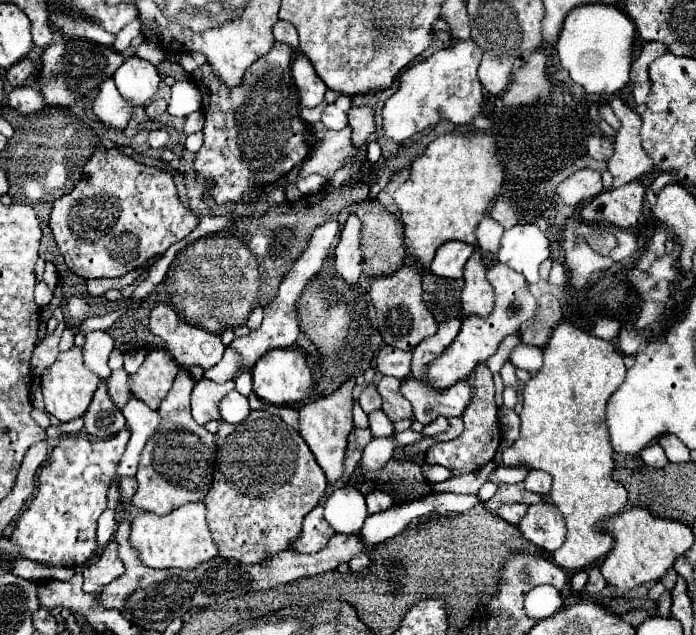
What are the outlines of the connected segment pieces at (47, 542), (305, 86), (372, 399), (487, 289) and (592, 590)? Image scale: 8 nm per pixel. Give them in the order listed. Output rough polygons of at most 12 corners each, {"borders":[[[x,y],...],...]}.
{"borders":[[[131,432],[69,434],[11,534],[21,558],[81,566]],[[305,56],[291,64],[301,106],[319,106],[327,86]],[[369,384],[369,398],[359,404],[367,414],[381,408],[375,384]],[[477,250],[465,266],[463,316],[489,316],[493,288]],[[591,568],[585,584],[587,594],[601,592],[607,582],[599,568]]]}

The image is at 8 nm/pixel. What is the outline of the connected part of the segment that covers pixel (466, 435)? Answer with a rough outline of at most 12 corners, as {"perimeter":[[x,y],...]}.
{"perimeter":[[493,374],[469,376],[475,398],[459,438],[435,444],[427,460],[457,472],[481,470],[497,454],[501,430]]}

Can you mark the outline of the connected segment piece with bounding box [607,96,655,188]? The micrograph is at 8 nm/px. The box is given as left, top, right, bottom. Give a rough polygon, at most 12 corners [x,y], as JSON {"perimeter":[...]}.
{"perimeter":[[621,98],[621,120],[607,168],[615,188],[653,170],[639,142],[641,116]]}

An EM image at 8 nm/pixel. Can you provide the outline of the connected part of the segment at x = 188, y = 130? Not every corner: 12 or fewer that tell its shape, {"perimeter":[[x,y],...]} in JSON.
{"perimeter":[[203,112],[187,116],[185,134],[199,132],[203,128]]}

